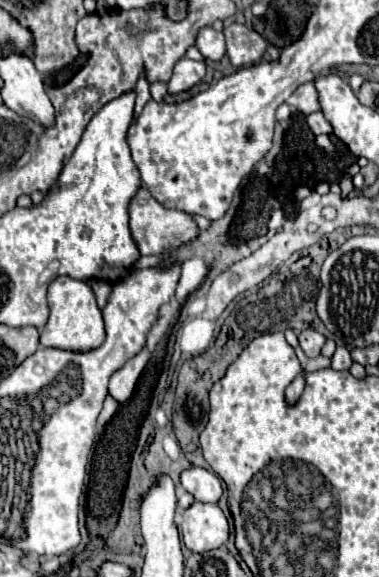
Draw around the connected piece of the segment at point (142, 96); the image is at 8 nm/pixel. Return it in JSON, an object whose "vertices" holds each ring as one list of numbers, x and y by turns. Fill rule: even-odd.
{"vertices":[[140,76,140,80,138,80,138,84,136,84,136,88,134,88,134,92,136,92,136,104,134,104,134,118,132,118,132,124,136,124,136,120,138,120,138,116,140,116,140,112,142,112,142,108,146,106,146,102,150,100,150,84,144,80,144,76]]}

